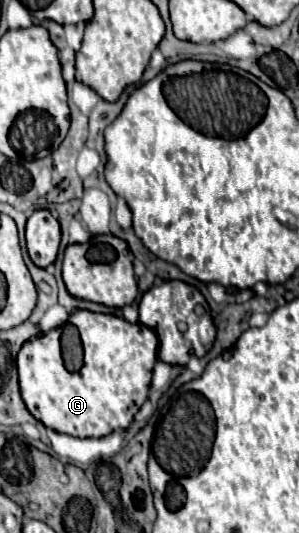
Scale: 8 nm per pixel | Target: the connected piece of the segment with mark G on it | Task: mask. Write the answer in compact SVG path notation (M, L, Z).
M85 309L73 311L69 321L79 329L81 343L85 349L85 363L77 373L65 369L60 343L61 327L25 341L23 349L17 355L20 393L29 413L45 427L51 427L59 433L67 433L73 437L103 437L117 429L127 429L129 423L133 421L135 411L147 399L149 393L151 373L157 361L155 333L141 323L129 323L111 313L93 313Z

